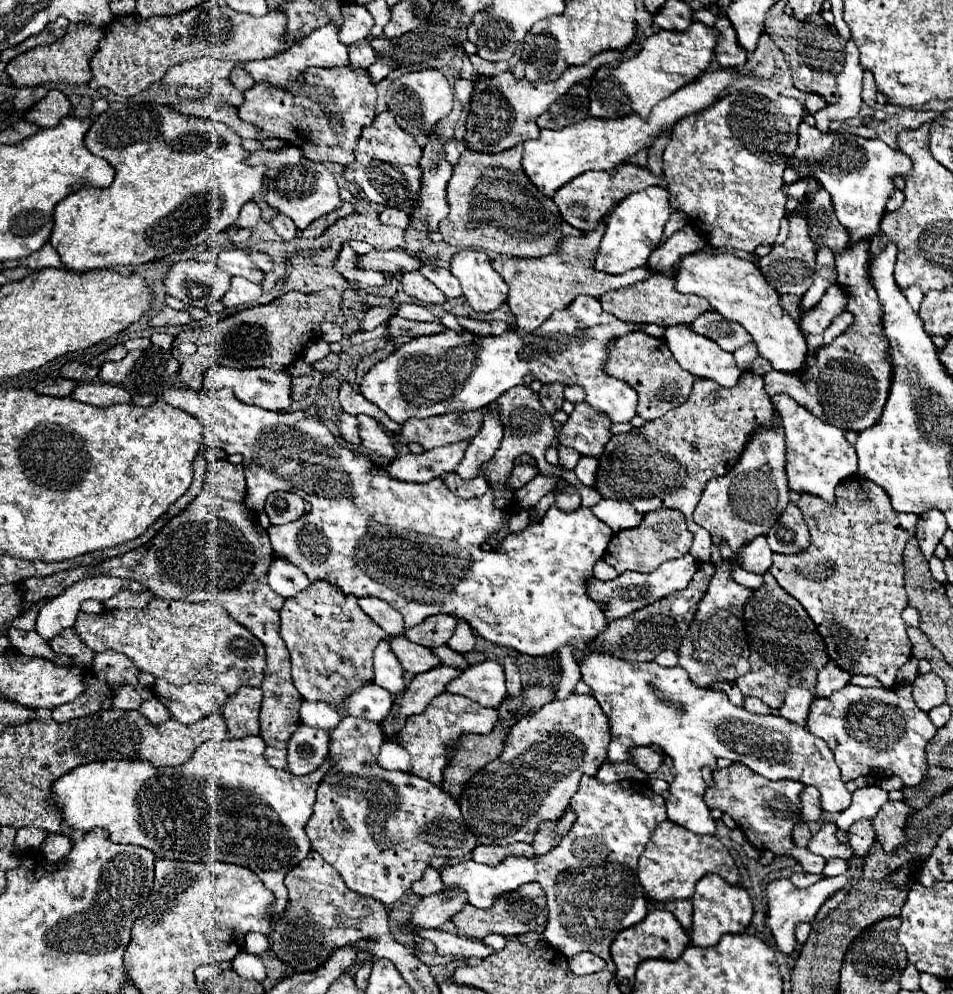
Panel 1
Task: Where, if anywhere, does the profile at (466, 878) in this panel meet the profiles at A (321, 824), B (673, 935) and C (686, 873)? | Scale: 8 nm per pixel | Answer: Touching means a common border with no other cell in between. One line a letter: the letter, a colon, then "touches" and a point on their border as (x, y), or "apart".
A: touches (459, 860)
B: touches (624, 929)
C: touches (638, 860)

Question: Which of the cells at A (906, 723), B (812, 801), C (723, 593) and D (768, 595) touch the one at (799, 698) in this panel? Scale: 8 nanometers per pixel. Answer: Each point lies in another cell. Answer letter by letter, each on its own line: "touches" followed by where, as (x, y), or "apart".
A: touches (808, 712)
B: apart
C: apart
D: touches (792, 686)

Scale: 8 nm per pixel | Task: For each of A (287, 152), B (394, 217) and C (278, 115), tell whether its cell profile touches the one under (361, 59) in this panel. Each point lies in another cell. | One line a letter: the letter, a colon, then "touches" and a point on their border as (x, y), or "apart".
A: apart
B: apart
C: touches (356, 68)

